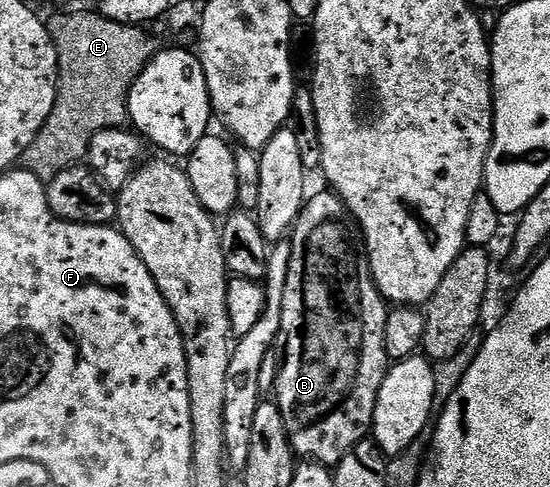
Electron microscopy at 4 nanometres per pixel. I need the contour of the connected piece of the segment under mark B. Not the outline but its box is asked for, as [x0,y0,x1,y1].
[275,189,389,467]

